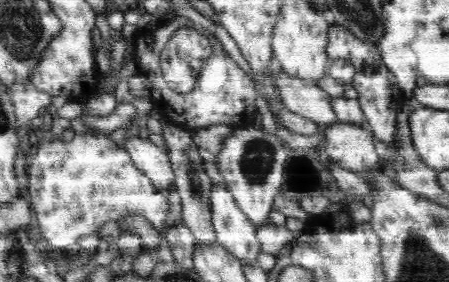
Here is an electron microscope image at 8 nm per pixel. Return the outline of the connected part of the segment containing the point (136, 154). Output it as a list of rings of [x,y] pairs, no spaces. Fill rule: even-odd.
[[[127,136],[123,148],[142,174],[150,177],[152,185],[168,195],[175,176],[167,152],[154,145],[149,138],[143,139],[139,136]]]

